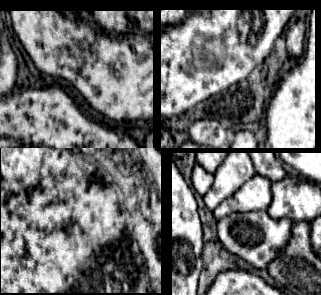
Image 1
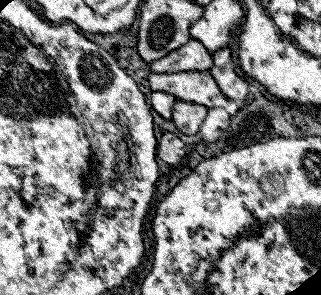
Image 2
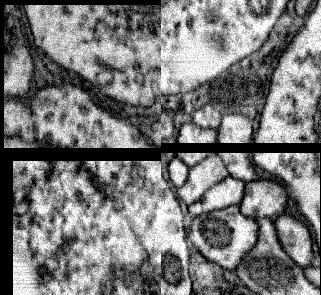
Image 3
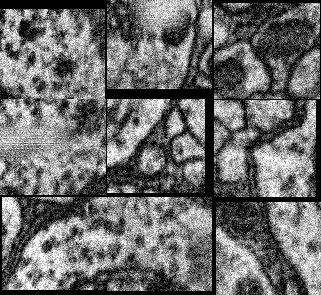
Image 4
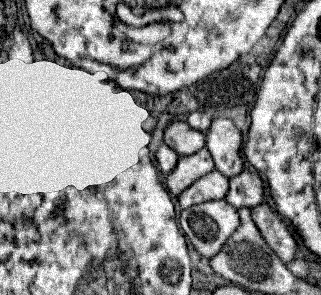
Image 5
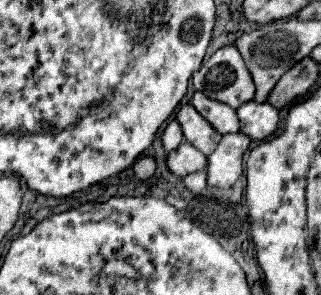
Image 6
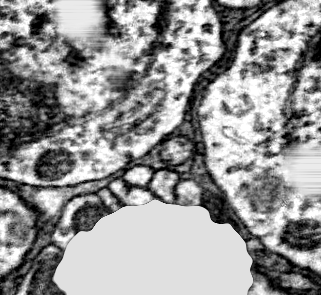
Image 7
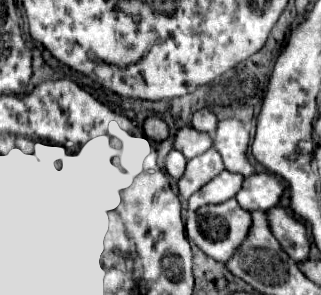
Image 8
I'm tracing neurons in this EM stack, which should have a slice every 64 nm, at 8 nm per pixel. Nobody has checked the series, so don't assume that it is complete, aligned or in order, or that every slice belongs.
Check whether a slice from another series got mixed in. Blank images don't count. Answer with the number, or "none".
none

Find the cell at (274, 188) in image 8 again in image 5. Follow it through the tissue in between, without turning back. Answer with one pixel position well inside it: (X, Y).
(247, 191)

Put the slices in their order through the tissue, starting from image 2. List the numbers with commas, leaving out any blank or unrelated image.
2, 1, 7, 4, 3, 8, 6, 5

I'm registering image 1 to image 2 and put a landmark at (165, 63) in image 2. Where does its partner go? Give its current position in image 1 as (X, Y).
(235, 208)

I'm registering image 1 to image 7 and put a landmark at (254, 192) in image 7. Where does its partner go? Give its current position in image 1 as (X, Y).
(205, 66)

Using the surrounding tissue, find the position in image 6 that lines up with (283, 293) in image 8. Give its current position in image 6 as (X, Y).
(305, 25)

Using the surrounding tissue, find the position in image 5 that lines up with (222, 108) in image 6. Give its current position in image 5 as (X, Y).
(215, 197)

